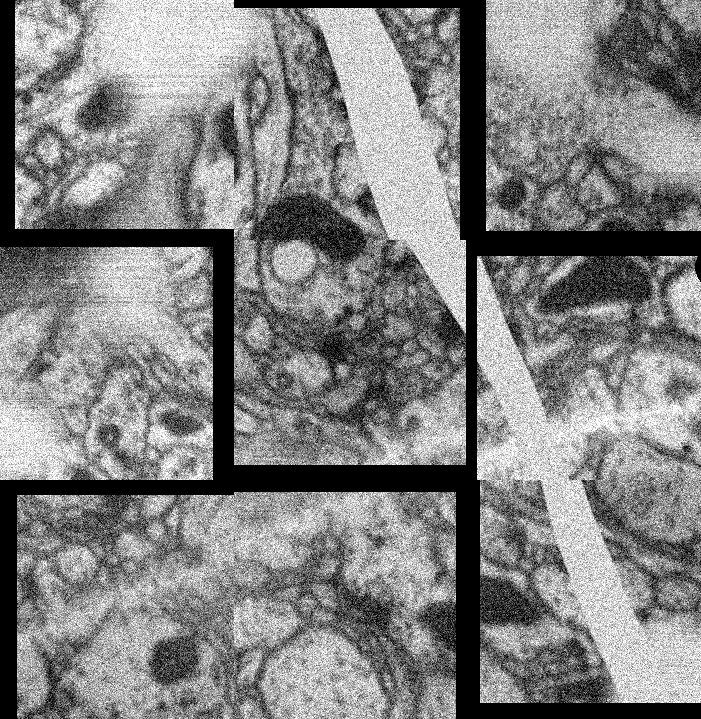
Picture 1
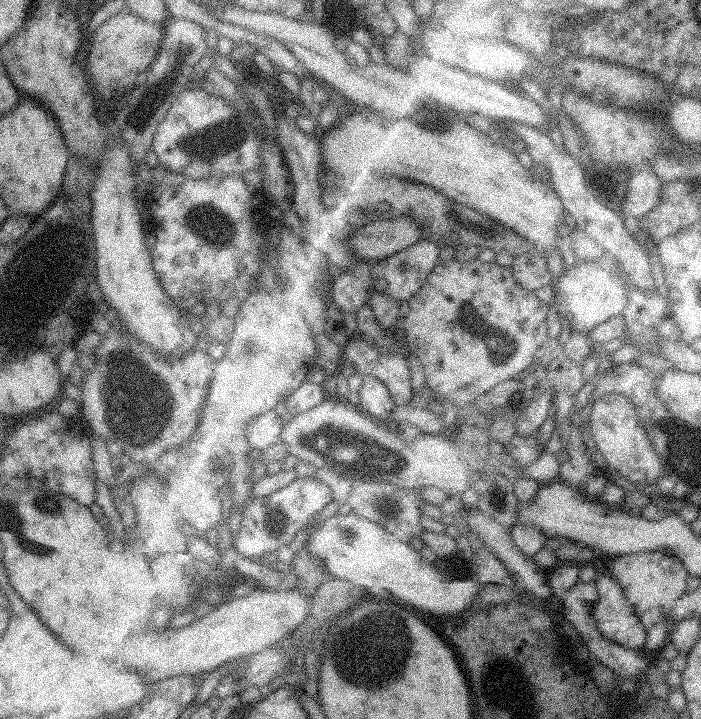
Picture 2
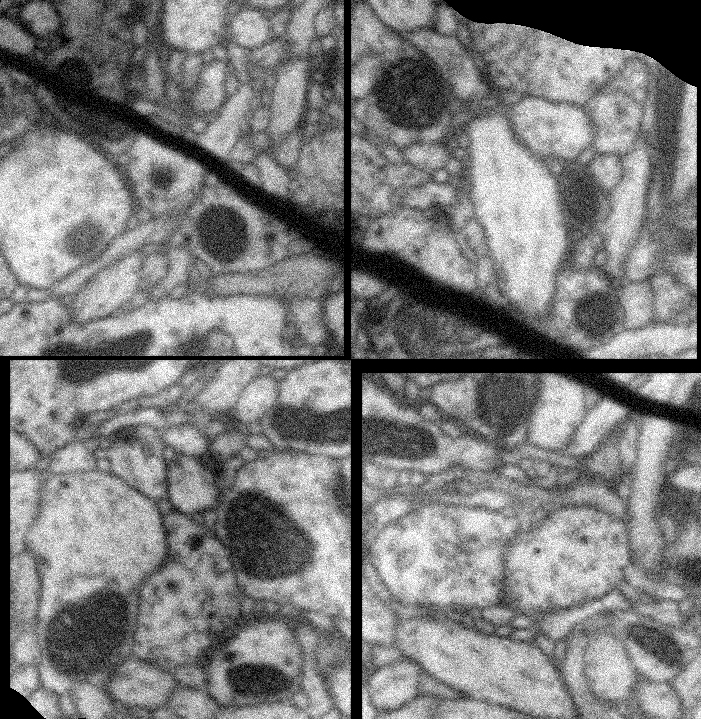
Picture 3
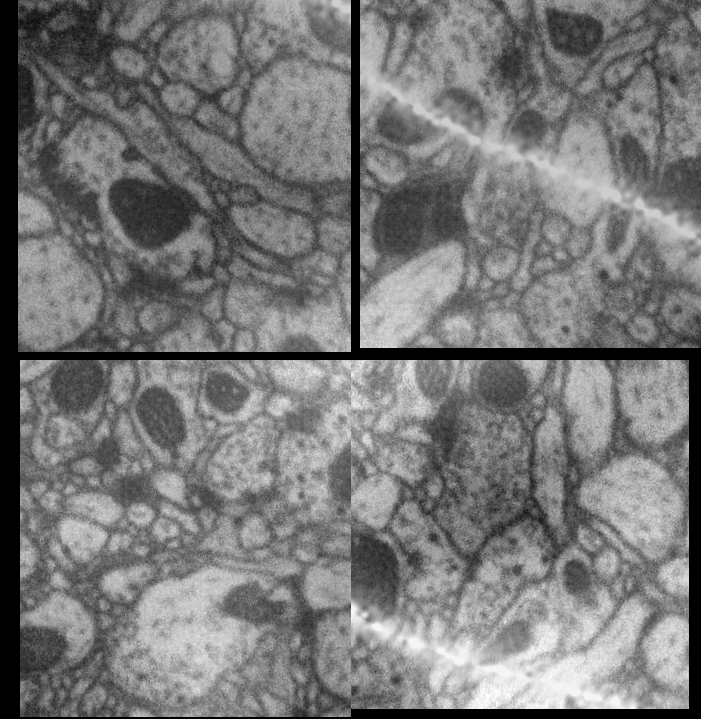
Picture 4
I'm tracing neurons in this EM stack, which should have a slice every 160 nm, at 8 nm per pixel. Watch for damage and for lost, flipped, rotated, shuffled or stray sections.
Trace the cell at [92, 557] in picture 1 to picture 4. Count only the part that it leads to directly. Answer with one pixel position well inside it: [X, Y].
[83, 540]

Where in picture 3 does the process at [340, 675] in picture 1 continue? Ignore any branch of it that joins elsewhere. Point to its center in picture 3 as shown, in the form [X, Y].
[57, 203]

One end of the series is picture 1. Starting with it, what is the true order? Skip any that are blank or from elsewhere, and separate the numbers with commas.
1, 4, 3, 2

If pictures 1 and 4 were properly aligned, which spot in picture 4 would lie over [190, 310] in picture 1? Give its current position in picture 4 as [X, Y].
[586, 267]

